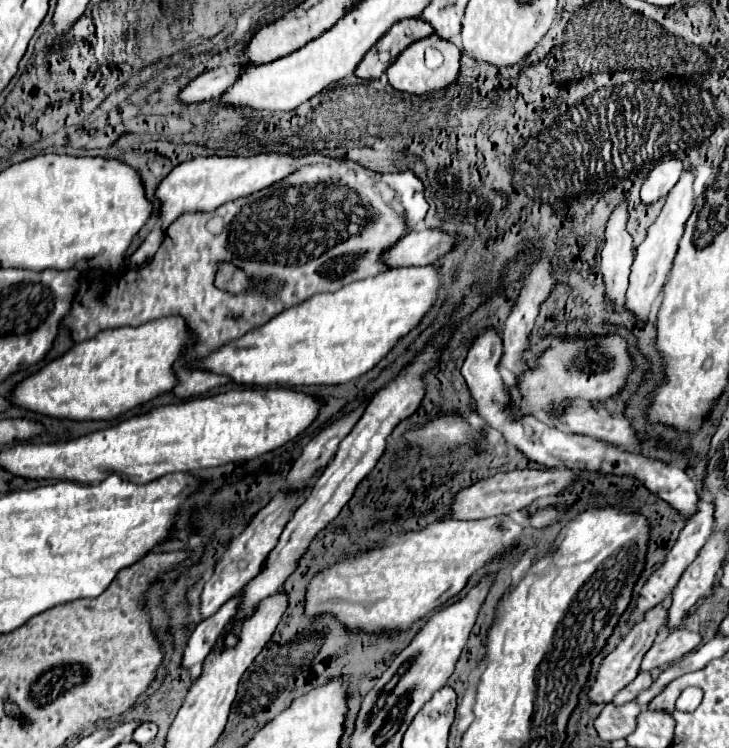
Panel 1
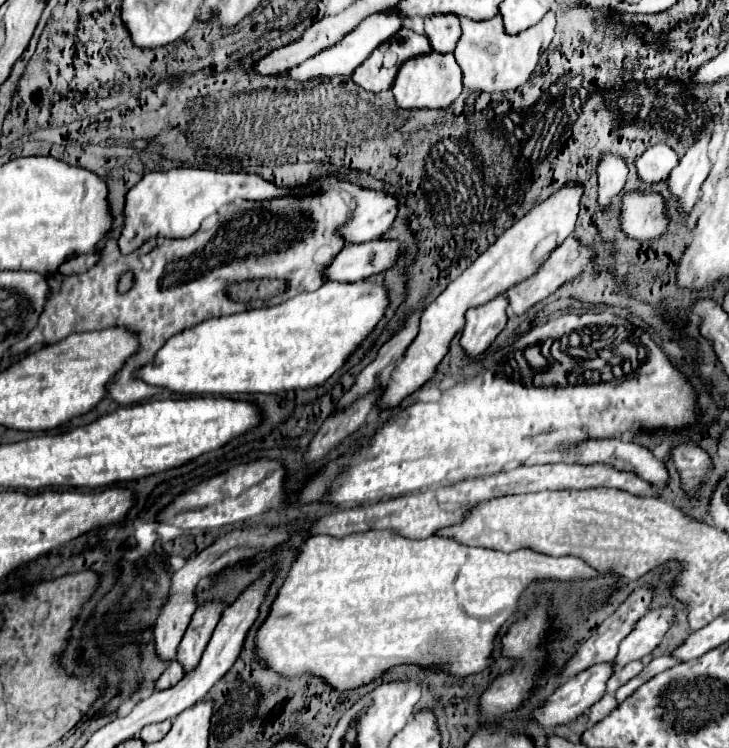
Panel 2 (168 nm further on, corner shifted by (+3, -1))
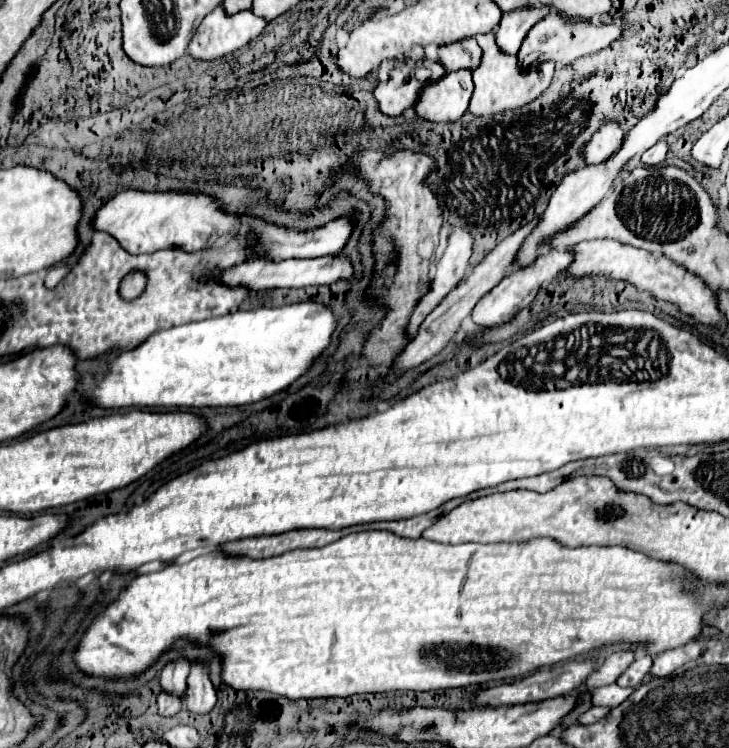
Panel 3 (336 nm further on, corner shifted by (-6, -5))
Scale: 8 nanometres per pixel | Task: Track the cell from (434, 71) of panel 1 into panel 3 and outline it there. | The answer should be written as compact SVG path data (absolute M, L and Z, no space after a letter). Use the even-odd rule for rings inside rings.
M455 71L445 73L439 81L431 81L423 93L419 93L419 101L415 103L415 113L427 121L457 121L469 107L469 99L473 93L471 71Z

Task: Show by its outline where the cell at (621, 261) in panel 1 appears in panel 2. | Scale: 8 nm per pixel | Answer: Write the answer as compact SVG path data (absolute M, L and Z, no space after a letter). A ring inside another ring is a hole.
M606 153L606 155L600 157L596 171L598 171L598 185L600 185L598 201L600 201L600 205L606 207L614 199L618 199L620 193L624 191L628 167L626 167L626 163L620 155Z

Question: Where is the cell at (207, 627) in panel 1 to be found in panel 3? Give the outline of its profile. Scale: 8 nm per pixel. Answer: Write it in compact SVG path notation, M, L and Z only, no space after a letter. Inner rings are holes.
M161 691L161 695L157 697L157 705L159 705L159 715L171 717L171 715L179 713L179 709L183 707L183 697L175 697L171 693Z

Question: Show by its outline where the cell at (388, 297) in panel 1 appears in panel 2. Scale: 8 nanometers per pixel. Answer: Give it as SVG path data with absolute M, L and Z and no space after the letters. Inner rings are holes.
M326 281L318 291L296 295L284 303L206 319L172 335L154 361L136 369L134 377L180 395L280 393L322 385L378 325L388 305L384 287L370 281Z

